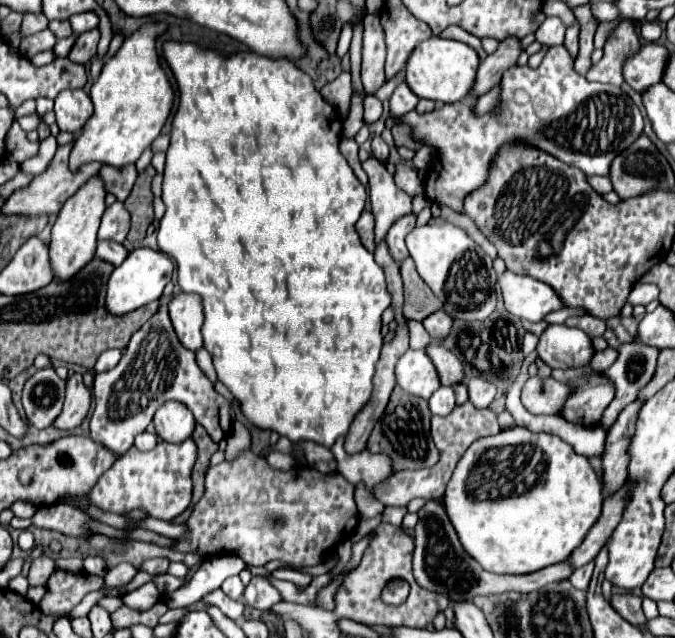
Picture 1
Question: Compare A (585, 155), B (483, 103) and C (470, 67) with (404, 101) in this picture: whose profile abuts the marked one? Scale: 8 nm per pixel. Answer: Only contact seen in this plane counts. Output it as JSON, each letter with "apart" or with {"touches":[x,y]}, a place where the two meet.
{"A":{"touches":[400,117]},"B":"apart","C":{"touches":[411,90]}}

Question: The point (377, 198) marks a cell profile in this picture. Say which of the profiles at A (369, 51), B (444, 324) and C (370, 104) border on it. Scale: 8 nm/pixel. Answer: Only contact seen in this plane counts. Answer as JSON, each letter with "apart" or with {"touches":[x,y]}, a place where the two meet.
{"A":"apart","B":"apart","C":"apart"}

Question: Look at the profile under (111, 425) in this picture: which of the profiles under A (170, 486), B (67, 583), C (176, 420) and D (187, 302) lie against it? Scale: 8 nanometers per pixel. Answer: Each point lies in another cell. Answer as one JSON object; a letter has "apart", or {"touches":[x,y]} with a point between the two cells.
{"A":{"touches":[126,451]},"B":"apart","C":{"touches":[178,402]},"D":{"touches":[176,333]}}

